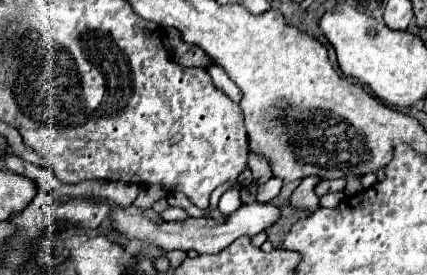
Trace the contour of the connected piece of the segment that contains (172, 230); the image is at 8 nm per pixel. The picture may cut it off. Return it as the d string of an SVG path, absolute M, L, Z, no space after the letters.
M242 204L236 212L232 212L224 220L214 220L214 218L186 218L182 222L166 222L162 220L160 214L154 210L138 210L134 206L128 208L114 208L110 220L112 224L128 238L148 238L156 242L162 250L196 250L196 252L206 252L206 254L216 254L218 250L224 250L228 244L232 244L240 236L256 236L258 232L266 230L270 224L278 220L280 210L272 204Z

